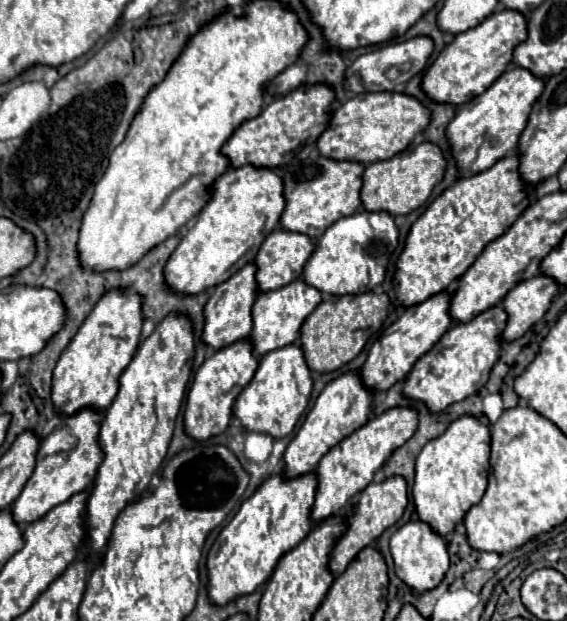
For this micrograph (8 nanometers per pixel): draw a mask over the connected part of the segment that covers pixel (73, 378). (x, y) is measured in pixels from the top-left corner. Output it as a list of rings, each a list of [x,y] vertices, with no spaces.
[[[108,291],[86,317],[78,333],[62,351],[52,375],[52,403],[58,415],[76,415],[82,409],[104,413],[116,397],[116,381],[128,367],[140,343],[142,301],[124,291]]]

